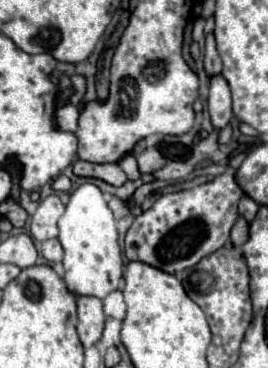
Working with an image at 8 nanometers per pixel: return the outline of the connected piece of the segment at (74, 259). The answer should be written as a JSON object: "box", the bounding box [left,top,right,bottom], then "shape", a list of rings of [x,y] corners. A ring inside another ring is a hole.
{"box":[58,184,122,298],"shape":[[[80,184],[70,192],[70,200],[66,204],[66,212],[58,220],[60,228],[60,244],[64,250],[63,266],[66,268],[64,282],[70,292],[80,296],[96,296],[104,298],[112,290],[120,286],[122,278],[122,250],[118,244],[118,230],[112,210],[108,208],[102,190],[92,184]]]}

